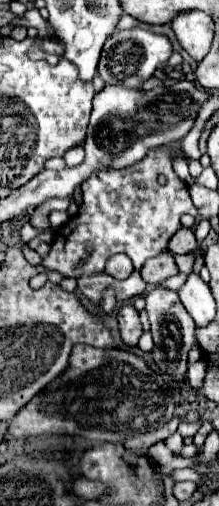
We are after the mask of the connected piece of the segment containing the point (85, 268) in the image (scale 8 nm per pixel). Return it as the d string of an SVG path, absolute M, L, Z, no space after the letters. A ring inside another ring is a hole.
M158 146L146 154L142 162L128 168L104 168L90 174L82 182L84 200L78 214L58 228L50 254L42 260L46 270L58 272L66 278L76 278L78 290L94 304L102 302L106 288L114 288L118 302L128 302L134 296L142 296L146 282L140 276L142 264L148 258L160 256L168 250L170 238L182 228L180 218L190 214L200 218L200 212L190 200L188 184L182 182L172 170L172 150L168 146ZM158 176L166 176L166 184L158 182ZM86 242L94 244L94 254L84 260ZM124 252L134 262L134 272L128 280L116 280L104 272L106 260L112 254Z

